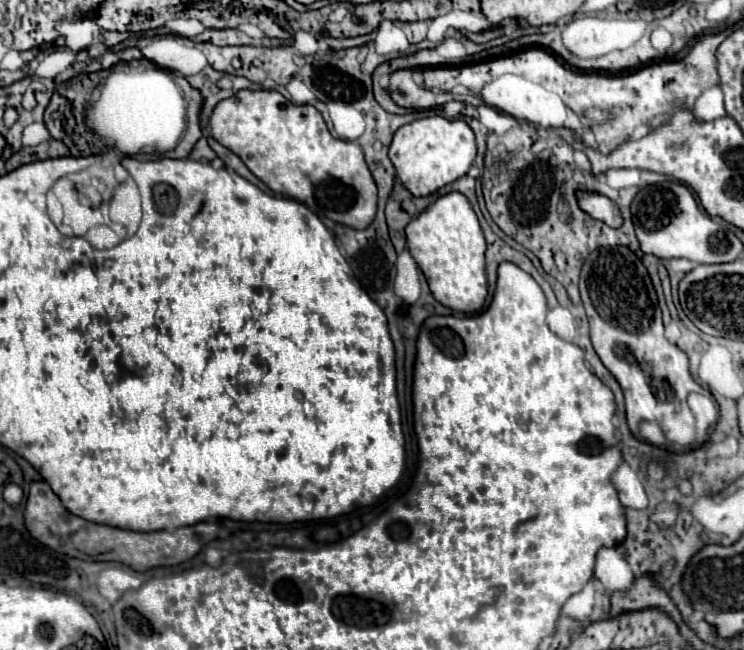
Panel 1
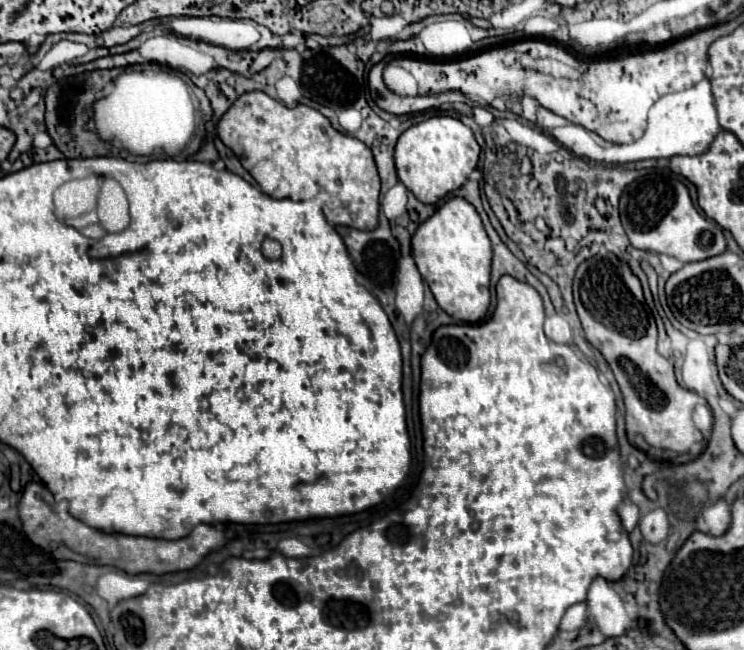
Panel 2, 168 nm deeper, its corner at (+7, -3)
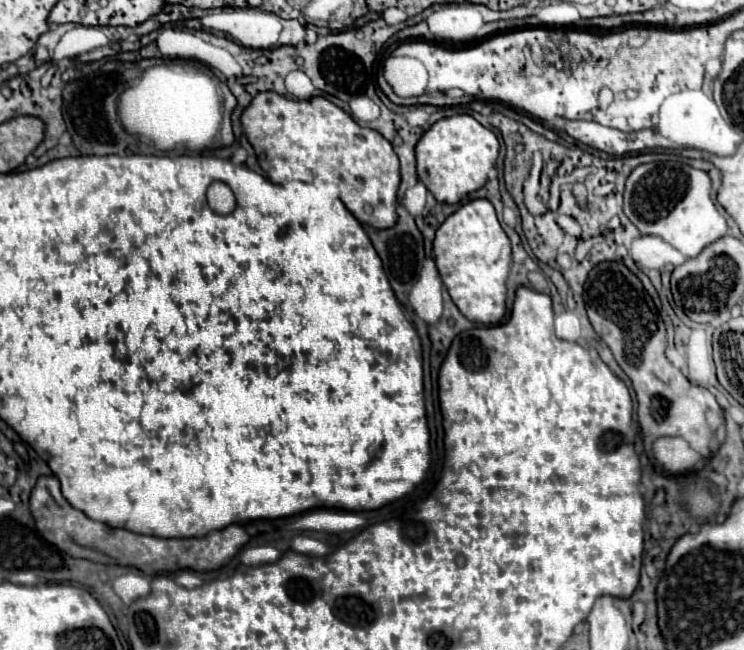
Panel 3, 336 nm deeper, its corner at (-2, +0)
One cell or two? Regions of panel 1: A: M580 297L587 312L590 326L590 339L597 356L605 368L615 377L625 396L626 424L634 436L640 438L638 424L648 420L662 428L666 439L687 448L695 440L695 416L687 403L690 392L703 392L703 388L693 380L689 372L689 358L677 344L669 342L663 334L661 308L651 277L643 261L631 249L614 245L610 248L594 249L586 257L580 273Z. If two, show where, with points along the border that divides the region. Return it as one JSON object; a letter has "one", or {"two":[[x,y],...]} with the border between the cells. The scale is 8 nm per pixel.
{"A":"one"}

